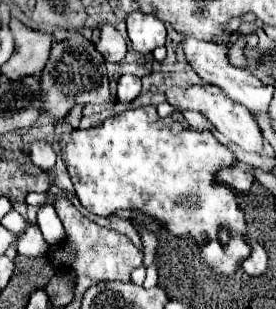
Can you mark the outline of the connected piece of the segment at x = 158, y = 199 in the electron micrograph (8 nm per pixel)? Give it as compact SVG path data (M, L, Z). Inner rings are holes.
M152 105L108 117L108 119L104 119L102 125L104 127L100 127L96 133L94 133L94 127L92 129L74 129L72 133L64 133L62 141L60 141L62 159L68 167L68 173L74 183L76 197L80 199L80 203L90 213L100 215L100 217L108 217L120 209L144 211L144 213L160 219L162 223L166 223L168 231L172 235L178 235L178 237L190 235L200 245L206 245L208 241L218 237L220 229L228 229L230 241L224 245L224 257L220 257L220 261L216 261L212 265L212 271L218 275L230 277L236 271L238 263L252 253L250 245L244 241L246 219L244 219L244 213L236 205L234 193L228 187L218 187L216 179L214 179L218 169L228 167L236 161L234 153L230 149L226 149L224 145L220 145L210 131L198 133L198 131L186 127L180 135L172 135L168 125L158 117L156 107L152 107Z

